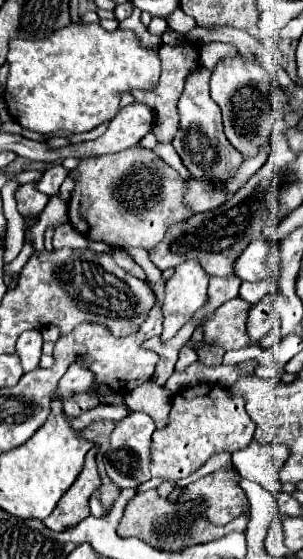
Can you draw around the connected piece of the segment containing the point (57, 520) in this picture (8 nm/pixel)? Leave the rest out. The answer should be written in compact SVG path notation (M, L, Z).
M92 448L86 454L84 470L80 472L80 478L76 478L76 482L68 488L68 494L64 494L64 498L60 498L60 506L56 506L56 510L48 518L42 520L44 526L48 526L50 530L54 530L54 532L68 530L68 526L76 526L76 522L90 516L88 498L100 486L94 456L96 456L96 450Z

